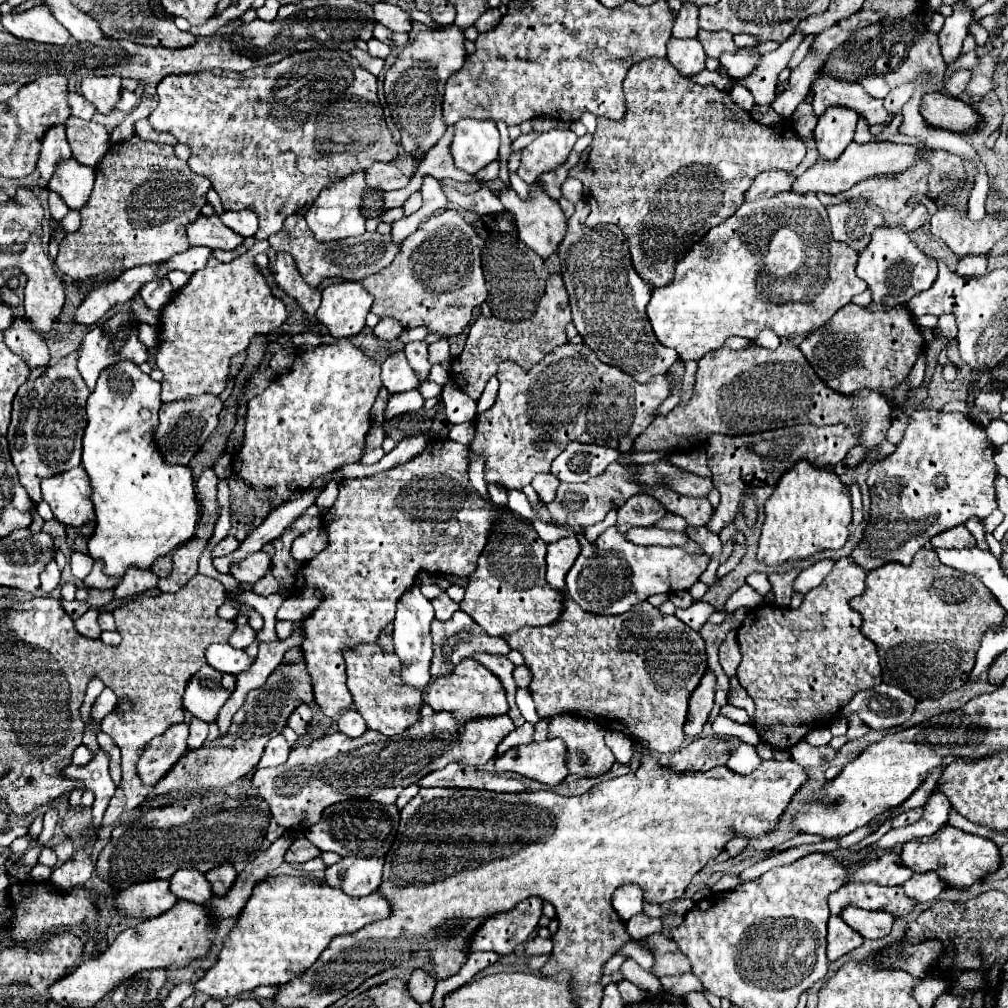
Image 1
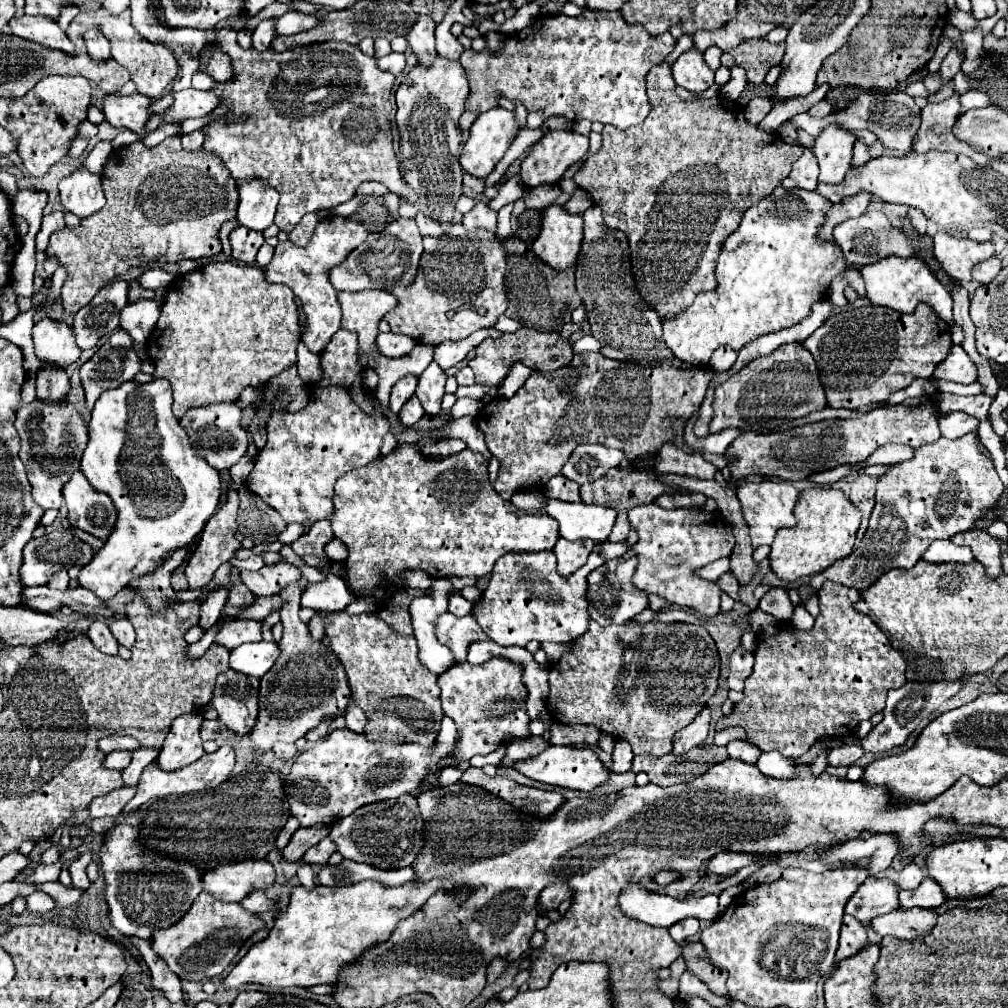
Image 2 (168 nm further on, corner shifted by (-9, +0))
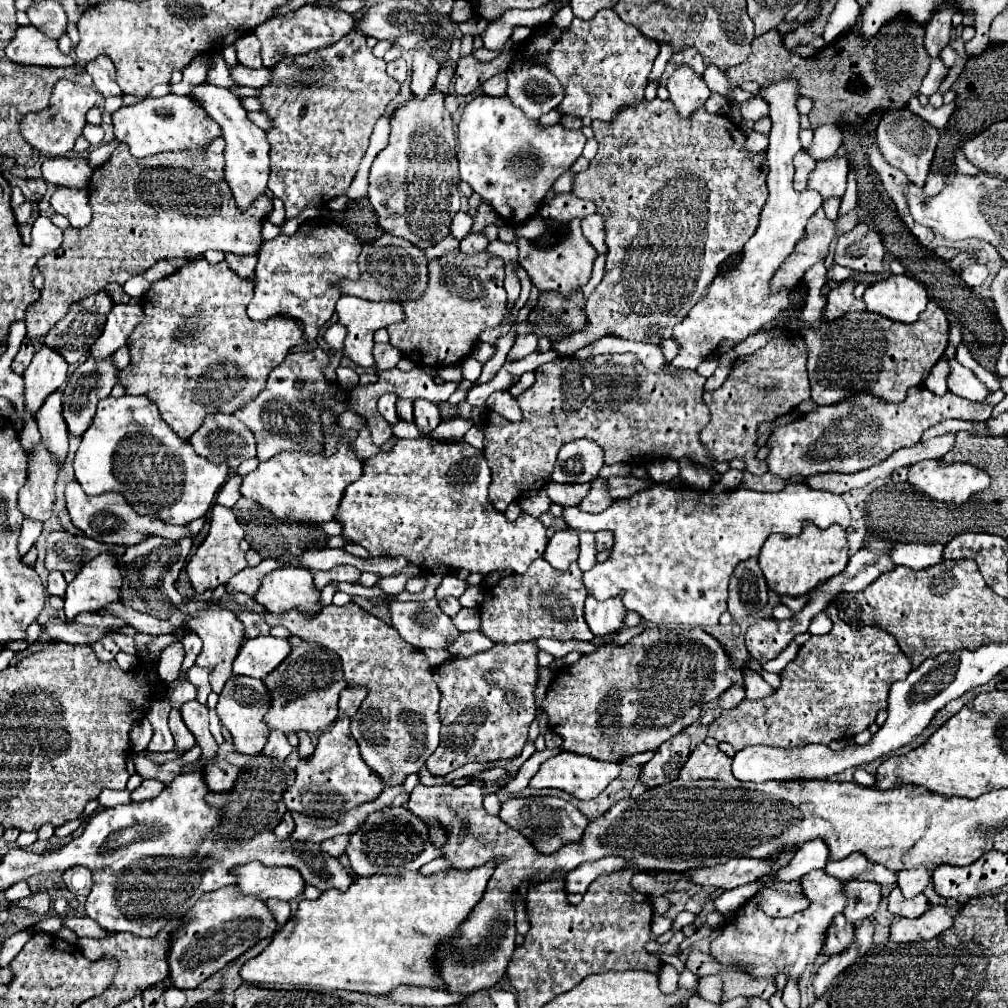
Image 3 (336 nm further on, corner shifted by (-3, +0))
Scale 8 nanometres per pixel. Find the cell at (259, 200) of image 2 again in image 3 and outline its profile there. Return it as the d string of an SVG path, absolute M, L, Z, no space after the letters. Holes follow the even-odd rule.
M197 84L191 86L189 98L197 100L207 116L211 116L221 128L223 128L223 138L225 138L225 180L229 182L233 196L237 200L237 206L241 210L247 210L255 198L265 194L267 190L267 180L269 180L269 142L265 132L255 126L247 118L247 110L241 106L241 100L229 92L227 88L219 88L213 84Z

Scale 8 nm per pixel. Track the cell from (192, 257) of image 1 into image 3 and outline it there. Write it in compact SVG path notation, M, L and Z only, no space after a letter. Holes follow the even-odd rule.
M115 304L107 316L101 336L91 346L89 356L95 360L105 360L111 354L115 354L121 346L127 344L129 334L137 326L137 322L143 320L141 316L143 312L139 304Z

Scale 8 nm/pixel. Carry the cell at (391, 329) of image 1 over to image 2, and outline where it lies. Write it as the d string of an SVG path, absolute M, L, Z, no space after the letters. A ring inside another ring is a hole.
M387 332L387 334L379 334L377 336L377 348L383 356L387 358L401 358L405 354L409 354L413 350L417 342L413 338L407 338L405 334L395 334L395 332Z

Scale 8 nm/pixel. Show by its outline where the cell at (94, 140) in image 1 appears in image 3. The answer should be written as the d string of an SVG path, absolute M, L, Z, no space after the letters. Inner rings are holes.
M87 124L87 126L83 128L83 136L85 136L93 146L97 146L97 144L103 140L103 128L101 128L101 126L93 126L93 124Z

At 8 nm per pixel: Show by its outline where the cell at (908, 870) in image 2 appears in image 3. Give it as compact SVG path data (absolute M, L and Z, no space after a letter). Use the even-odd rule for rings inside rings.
M925 866L911 868L911 870L901 870L897 886L901 888L905 898L913 898L927 888L927 884L931 882L931 876L933 876L933 872L927 870Z

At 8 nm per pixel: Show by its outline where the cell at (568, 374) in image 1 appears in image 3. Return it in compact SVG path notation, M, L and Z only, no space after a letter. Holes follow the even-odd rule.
M609 354L595 358L575 358L565 356L553 362L547 362L535 370L537 382L517 398L523 410L523 422L507 422L497 412L489 410L489 416L483 424L485 430L485 458L491 468L491 486L489 486L489 502L497 512L505 512L505 508L515 502L523 492L541 490L551 476L553 464L557 460L557 450L575 440L589 438L599 442L605 452L607 464L635 464L645 466L653 460L661 458L691 458L699 464L713 468L713 458L705 454L705 448L699 440L703 426L709 422L709 410L703 402L703 386L705 378L693 370L675 370L667 366L663 372L649 372L633 354Z

